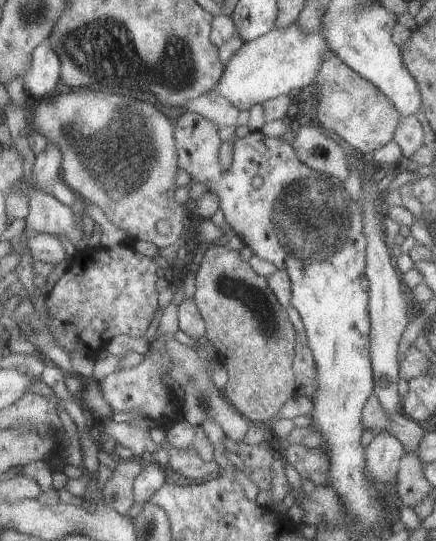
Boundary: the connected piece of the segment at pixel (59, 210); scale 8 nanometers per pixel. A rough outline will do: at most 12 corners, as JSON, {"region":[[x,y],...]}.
{"region":[[43,191],[30,194],[27,239],[67,236],[78,251],[89,247],[69,205]]}

